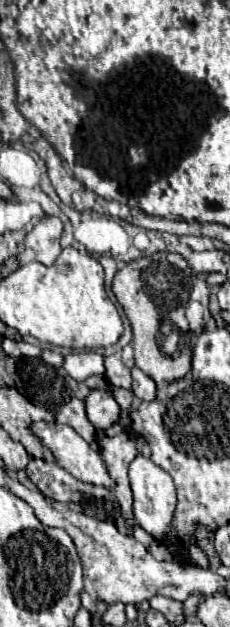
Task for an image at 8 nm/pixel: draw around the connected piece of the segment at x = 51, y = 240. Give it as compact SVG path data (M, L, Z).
M43 217L25 237L25 247L37 251L37 261L51 265L61 253L61 231L63 223L59 217Z

